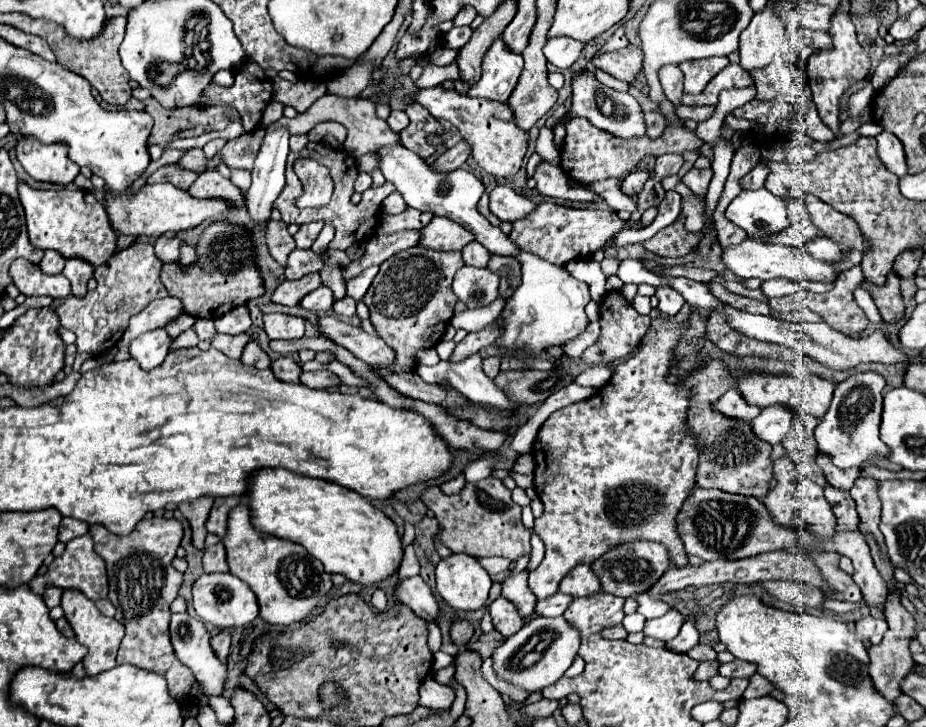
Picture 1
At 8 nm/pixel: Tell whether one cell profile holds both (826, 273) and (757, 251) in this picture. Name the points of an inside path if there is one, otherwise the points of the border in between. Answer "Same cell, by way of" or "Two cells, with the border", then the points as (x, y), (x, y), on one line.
Same cell, by way of (792, 263)

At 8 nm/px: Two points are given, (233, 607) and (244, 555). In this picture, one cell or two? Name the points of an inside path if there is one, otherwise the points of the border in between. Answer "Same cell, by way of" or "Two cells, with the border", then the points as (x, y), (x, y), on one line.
Two cells, with the border (229, 571), (252, 589), (252, 592), (254, 592), (258, 599), (259, 616)

